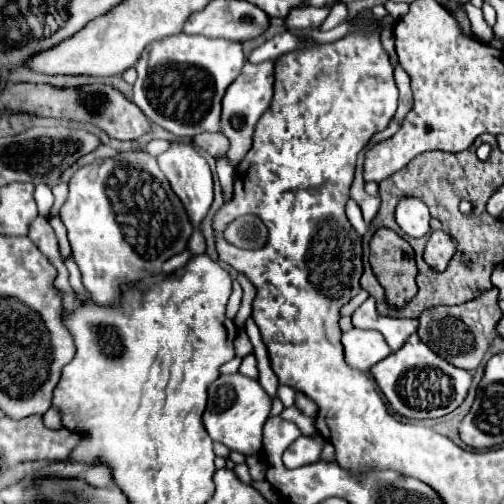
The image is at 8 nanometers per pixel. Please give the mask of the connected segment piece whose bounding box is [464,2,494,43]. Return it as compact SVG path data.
M469 2L464 7L470 19L473 32L481 42L489 43L494 36L494 32L485 22L481 9L473 6Z

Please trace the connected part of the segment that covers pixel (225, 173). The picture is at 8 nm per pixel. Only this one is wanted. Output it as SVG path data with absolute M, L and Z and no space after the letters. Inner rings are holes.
M218 157L218 179L220 179L220 185L222 185L222 193L226 199L232 197L232 179L234 179L234 169L228 165L228 159L226 157Z

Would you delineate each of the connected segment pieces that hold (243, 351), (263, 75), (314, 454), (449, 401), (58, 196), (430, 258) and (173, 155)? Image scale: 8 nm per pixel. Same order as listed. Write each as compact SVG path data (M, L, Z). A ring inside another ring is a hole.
M240 330L234 341L235 355L243 358L248 354L252 354L253 347L244 330Z
M246 61L242 67L242 73L236 77L236 81L226 89L226 95L222 99L222 115L220 115L220 127L222 133L230 141L230 149L227 157L238 165L252 147L252 136L260 115L268 109L272 101L272 85L274 85L274 63L276 61L264 61L264 63L250 63Z
M298 437L286 451L284 451L284 465L288 465L288 469L294 467L302 467L308 463L316 463L320 459L324 447L324 439L312 439L312 437Z
M410 335L400 351L382 359L370 369L370 373L390 401L392 409L408 419L438 419L452 413L464 403L474 377L470 371L458 369L446 359L438 357L426 343L420 341L418 335Z
M60 183L60 185L56 185L56 187L52 187L52 193L54 193L54 205L52 205L52 209L50 209L50 213L46 215L48 219L52 219L54 215L58 215L58 211L60 211L60 207L64 205L64 201L66 201L66 195L68 195L68 185L66 185L66 183Z
M434 231L430 235L430 241L426 245L423 258L426 263L439 272L442 272L448 266L452 253L456 251L456 243L452 243L450 237L446 237L446 233Z
M176 141L170 143L170 149L160 153L156 159L158 159L162 173L170 181L172 191L182 199L182 203L192 219L192 225L198 227L212 205L212 173L210 173L206 159L190 143L176 143Z

